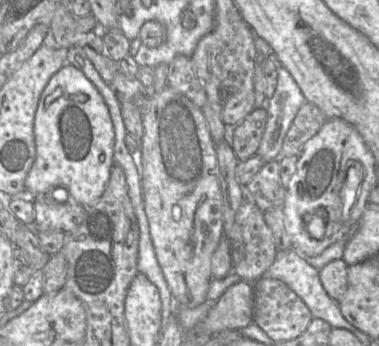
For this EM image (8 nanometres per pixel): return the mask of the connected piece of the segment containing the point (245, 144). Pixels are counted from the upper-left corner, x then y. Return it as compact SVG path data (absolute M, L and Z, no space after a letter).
M254 108L233 128L232 149L238 161L245 161L257 153L266 120L266 108Z

